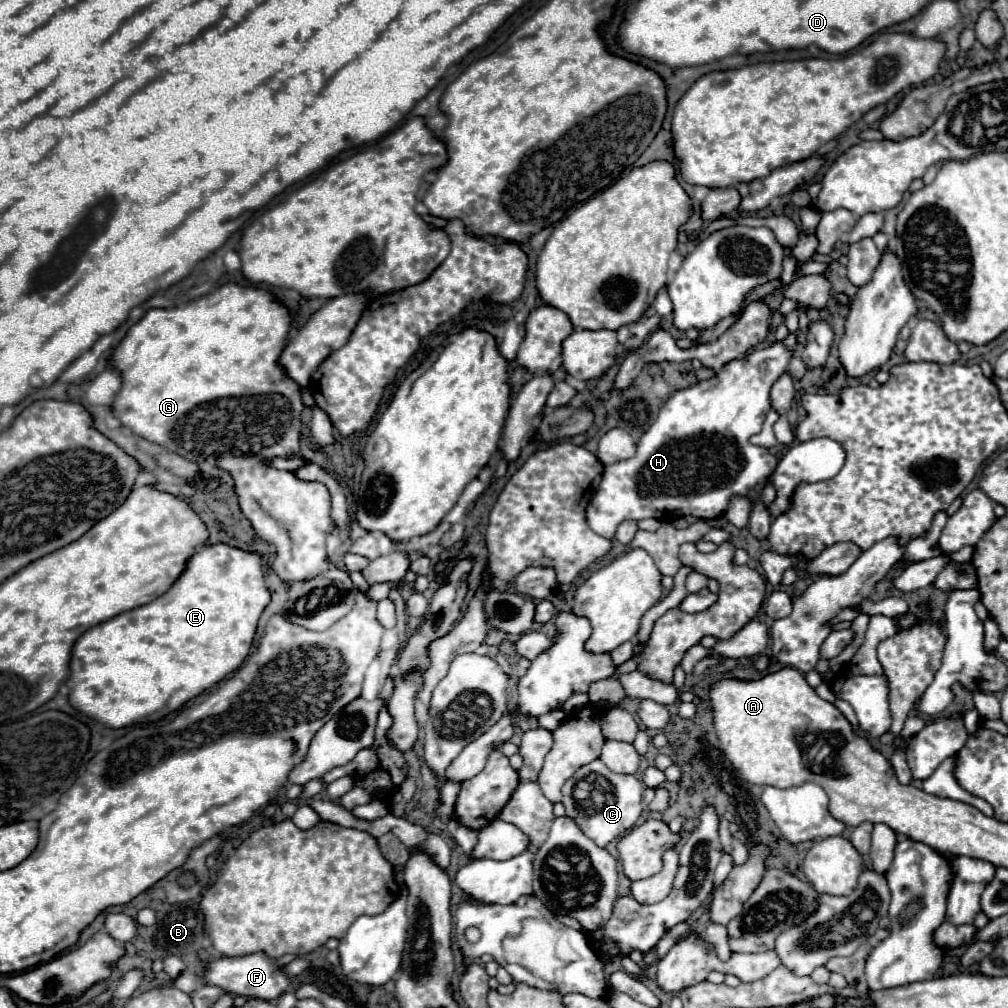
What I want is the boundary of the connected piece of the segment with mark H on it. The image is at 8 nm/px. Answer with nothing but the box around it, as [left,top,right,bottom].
[587,334,795,540]

